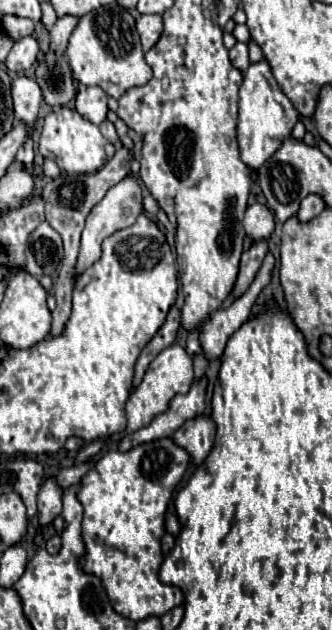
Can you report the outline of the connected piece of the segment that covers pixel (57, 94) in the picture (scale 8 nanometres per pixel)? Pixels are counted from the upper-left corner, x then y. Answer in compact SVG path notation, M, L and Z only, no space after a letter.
M46 52L44 60L38 64L36 82L42 88L42 96L50 106L66 106L74 100L74 78L66 56L56 56Z

